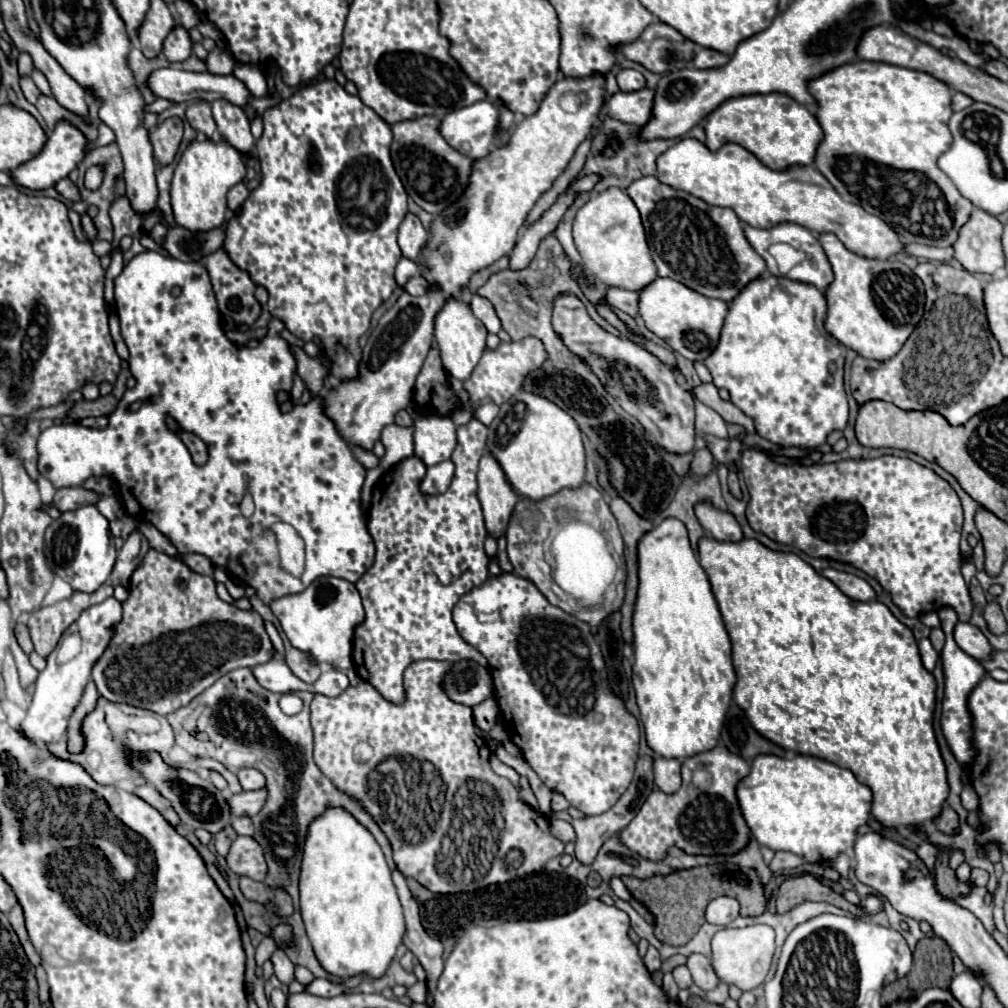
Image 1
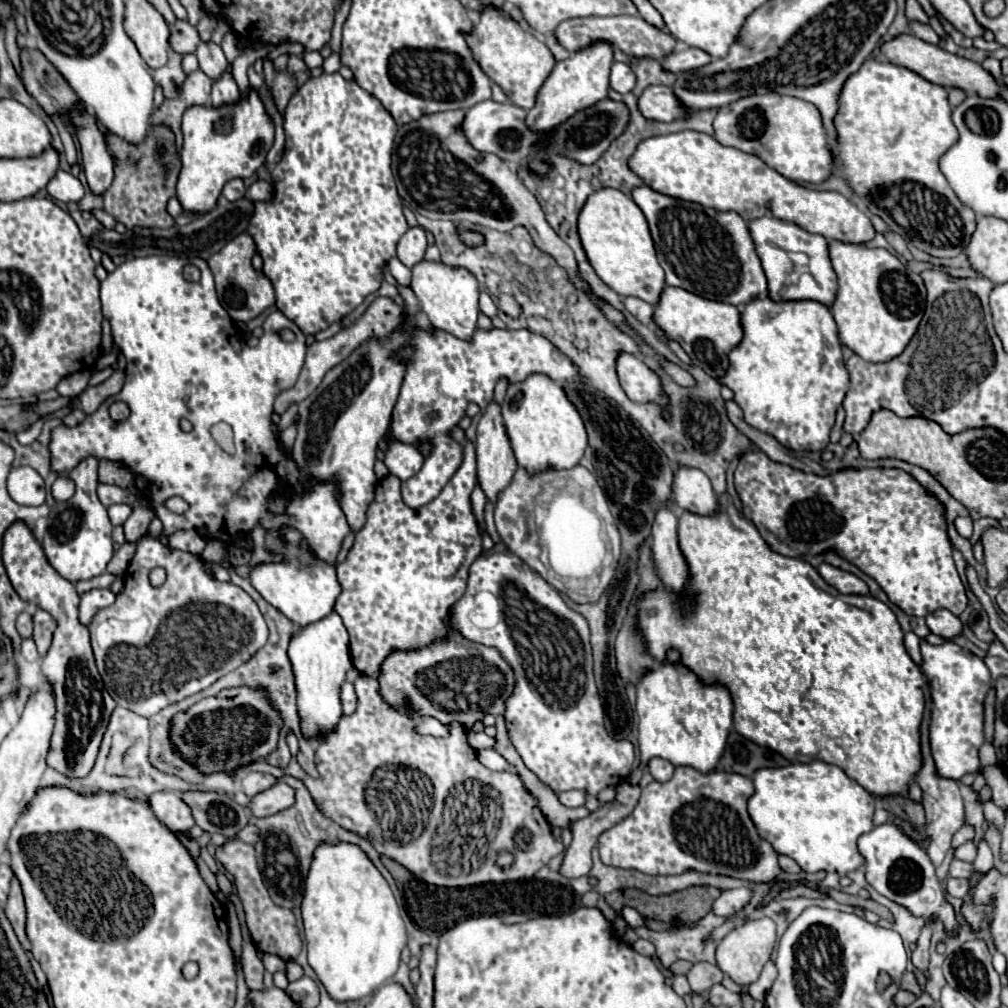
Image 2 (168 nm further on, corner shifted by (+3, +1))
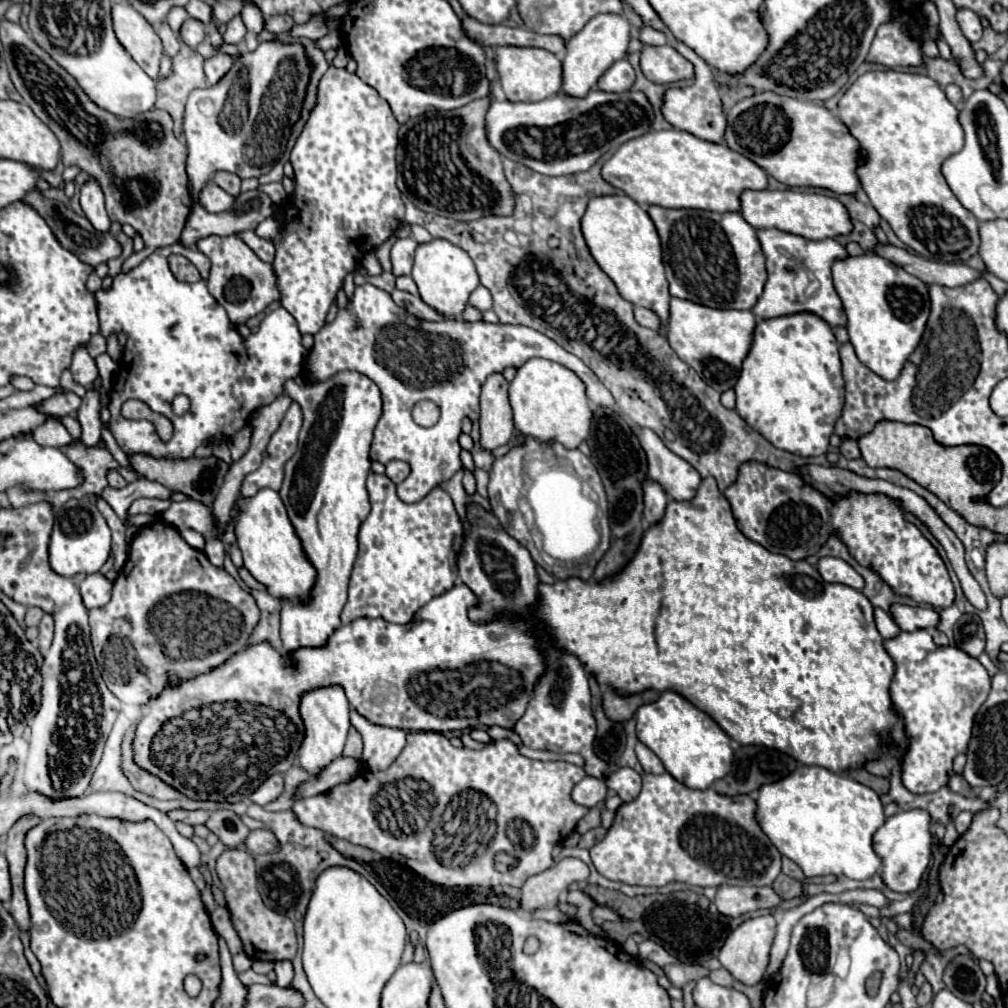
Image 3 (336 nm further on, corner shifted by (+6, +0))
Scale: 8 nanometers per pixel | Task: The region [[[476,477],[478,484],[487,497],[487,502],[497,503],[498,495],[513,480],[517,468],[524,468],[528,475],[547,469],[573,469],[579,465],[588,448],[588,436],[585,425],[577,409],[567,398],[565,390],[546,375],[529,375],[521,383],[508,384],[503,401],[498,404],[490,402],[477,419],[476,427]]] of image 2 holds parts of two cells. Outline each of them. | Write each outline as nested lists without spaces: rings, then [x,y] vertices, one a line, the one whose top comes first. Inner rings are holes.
[[[529,375],[521,383],[508,384],[503,401],[500,403],[501,416],[505,425],[507,438],[518,468],[524,468],[528,475],[547,469],[573,469],[579,465],[588,448],[588,436],[585,425],[577,409],[567,398],[565,390],[546,375]]]
[[[490,402],[483,409],[482,416],[477,419],[476,431],[477,440],[474,443],[476,445],[476,477],[481,490],[487,497],[487,502],[494,504],[497,503],[498,495],[509,487],[510,480],[513,480],[514,472],[518,468],[507,438],[500,404]]]

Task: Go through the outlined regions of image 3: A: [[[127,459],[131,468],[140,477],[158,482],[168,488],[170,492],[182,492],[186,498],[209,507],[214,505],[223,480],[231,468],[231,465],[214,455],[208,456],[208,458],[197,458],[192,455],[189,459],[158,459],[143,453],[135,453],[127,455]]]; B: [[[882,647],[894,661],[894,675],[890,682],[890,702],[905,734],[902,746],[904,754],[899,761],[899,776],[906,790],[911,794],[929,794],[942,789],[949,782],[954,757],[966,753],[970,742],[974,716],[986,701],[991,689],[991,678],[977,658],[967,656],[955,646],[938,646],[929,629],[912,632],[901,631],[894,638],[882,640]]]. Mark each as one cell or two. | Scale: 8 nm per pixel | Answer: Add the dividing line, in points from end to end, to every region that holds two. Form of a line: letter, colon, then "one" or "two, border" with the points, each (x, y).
A: one
B: one

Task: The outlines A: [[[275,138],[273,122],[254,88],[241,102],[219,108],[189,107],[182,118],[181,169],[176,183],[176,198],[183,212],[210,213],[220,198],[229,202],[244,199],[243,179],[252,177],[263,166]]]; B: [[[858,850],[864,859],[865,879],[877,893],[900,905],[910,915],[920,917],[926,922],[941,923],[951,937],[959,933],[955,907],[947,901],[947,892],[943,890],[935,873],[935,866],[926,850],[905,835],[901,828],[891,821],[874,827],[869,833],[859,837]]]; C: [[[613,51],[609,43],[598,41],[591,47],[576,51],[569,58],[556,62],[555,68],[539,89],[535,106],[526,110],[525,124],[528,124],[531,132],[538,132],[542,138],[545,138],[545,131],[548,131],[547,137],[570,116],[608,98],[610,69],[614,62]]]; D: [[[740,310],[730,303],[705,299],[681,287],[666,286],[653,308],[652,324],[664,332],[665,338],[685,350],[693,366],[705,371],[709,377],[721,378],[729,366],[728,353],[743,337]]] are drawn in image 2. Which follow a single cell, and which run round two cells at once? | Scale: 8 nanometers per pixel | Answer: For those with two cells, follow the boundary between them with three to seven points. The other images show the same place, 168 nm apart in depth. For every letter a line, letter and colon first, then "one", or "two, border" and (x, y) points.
A: two, border (242, 180), (239, 177), (229, 180), (222, 187), (221, 196)
B: one
C: one
D: one

